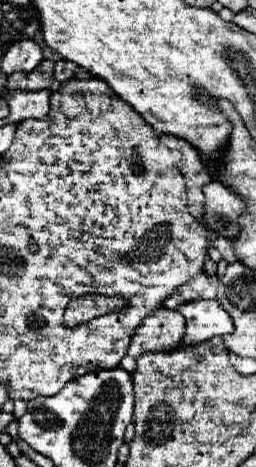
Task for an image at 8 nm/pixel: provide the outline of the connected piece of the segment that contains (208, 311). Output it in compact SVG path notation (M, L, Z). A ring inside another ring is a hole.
M216 299L212 301L190 301L178 307L178 313L186 317L186 335L184 345L194 345L198 341L206 341L216 335L226 335L234 331L234 323L230 315L218 305Z

